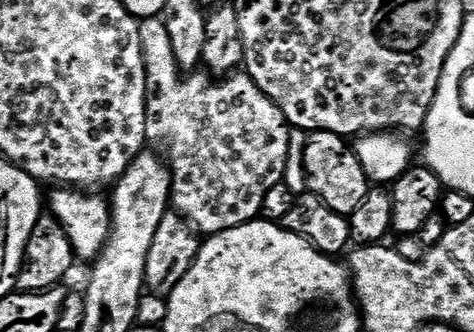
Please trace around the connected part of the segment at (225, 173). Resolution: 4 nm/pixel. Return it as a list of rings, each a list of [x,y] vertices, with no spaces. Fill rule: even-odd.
[[[144,18],[140,20],[140,41],[142,42],[142,58],[144,59],[144,69],[146,70],[146,134],[151,143],[161,144],[166,163],[172,169],[172,199],[171,207],[179,215],[183,216],[197,233],[205,237],[213,236],[219,232],[230,230],[234,226],[248,224],[261,215],[263,202],[275,184],[281,183],[288,161],[288,151],[290,150],[290,125],[288,119],[278,110],[278,106],[269,96],[255,84],[247,74],[232,74],[221,79],[220,84],[220,104],[208,104],[208,88],[204,85],[203,71],[197,70],[187,76],[181,72],[178,62],[174,58],[174,50],[170,46],[170,34],[166,34],[166,26],[163,19]]]

